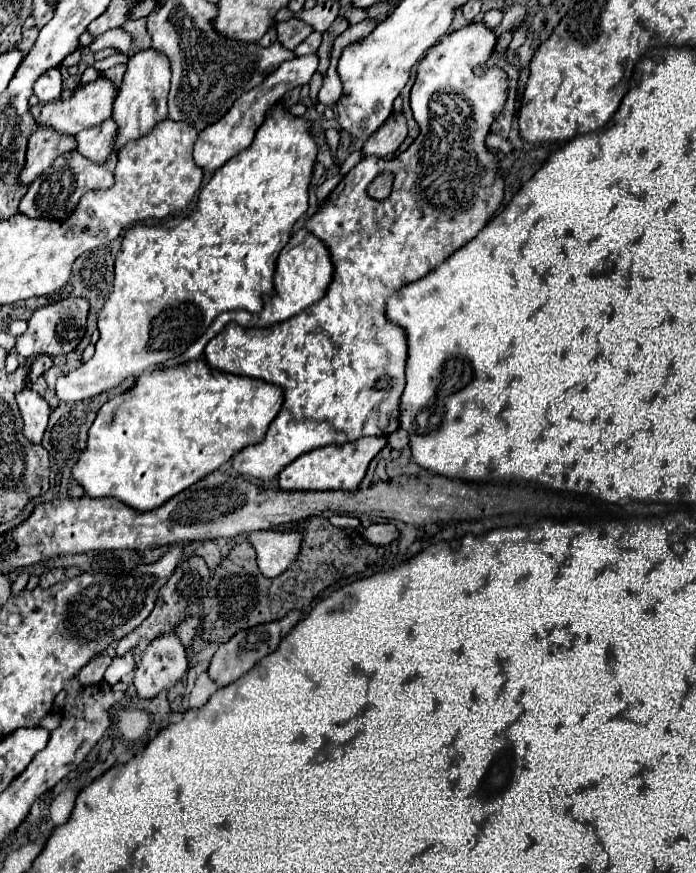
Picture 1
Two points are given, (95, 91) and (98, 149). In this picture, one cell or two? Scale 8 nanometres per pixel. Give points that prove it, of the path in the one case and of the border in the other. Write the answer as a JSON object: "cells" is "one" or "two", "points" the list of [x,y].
{"cells":"two","points":[[75,137],[78,135],[78,132],[81,132],[86,128],[93,128],[98,124],[102,124],[104,120],[109,120],[112,117]]}

